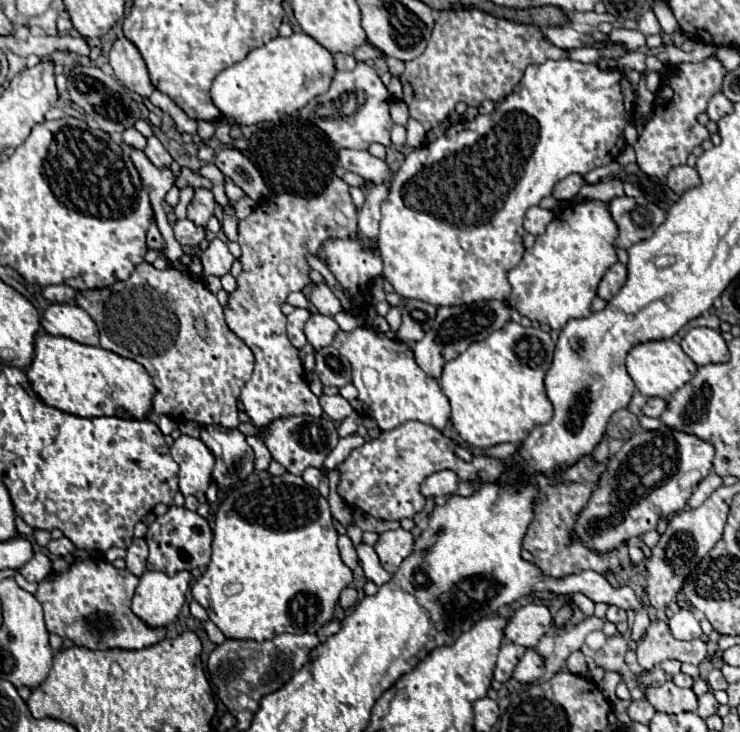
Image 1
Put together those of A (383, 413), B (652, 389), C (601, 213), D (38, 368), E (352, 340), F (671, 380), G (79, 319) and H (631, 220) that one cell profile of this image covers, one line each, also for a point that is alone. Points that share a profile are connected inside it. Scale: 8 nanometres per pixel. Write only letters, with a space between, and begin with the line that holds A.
A E
B F
C
D
G
H

